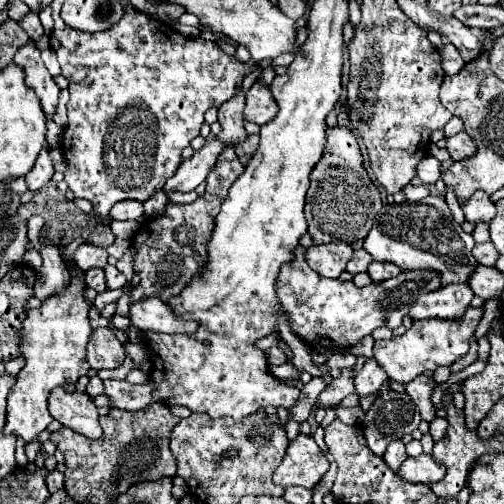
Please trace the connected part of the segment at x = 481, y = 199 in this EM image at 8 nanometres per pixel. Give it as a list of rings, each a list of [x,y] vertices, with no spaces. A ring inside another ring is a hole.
[[[477,190],[469,200],[463,200],[461,208],[465,212],[465,218],[469,222],[473,222],[473,224],[477,224],[477,222],[491,222],[495,212],[497,212],[495,204],[489,200],[489,194],[485,194],[481,190]]]

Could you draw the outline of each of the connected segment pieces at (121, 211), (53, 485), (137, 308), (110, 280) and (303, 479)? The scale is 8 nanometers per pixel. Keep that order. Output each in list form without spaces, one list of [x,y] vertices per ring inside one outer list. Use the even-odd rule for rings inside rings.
[[[123,200],[117,202],[109,214],[113,220],[143,220],[143,204],[133,200]]]
[[[47,470],[45,484],[47,484],[49,492],[57,492],[63,486],[63,474],[59,470]]]
[[[149,296],[149,300],[131,302],[129,306],[129,320],[139,330],[153,330],[153,332],[167,332],[167,334],[193,334],[197,330],[195,322],[185,322],[179,316],[173,316],[171,308]]]
[[[107,264],[107,268],[105,268],[105,280],[107,280],[107,288],[111,288],[111,290],[121,288],[121,286],[125,286],[125,282],[127,282],[127,278],[125,278],[115,266],[109,266],[109,264]]]
[[[299,434],[295,440],[289,442],[285,458],[273,474],[273,482],[283,488],[313,488],[325,476],[327,470],[329,460],[325,458],[323,450],[317,446],[313,436]]]

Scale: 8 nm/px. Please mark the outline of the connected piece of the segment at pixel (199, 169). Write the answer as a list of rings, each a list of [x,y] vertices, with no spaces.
[[[209,140],[201,150],[197,150],[189,160],[183,160],[179,170],[175,172],[175,176],[171,176],[165,184],[165,192],[191,192],[195,190],[201,182],[205,182],[205,178],[209,176],[209,172],[215,168],[219,154],[225,150],[225,144],[221,144],[219,140]]]

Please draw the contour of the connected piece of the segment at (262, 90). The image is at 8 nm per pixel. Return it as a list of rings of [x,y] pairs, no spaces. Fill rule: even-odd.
[[[255,82],[247,92],[247,106],[245,106],[245,120],[251,120],[259,126],[269,122],[277,114],[277,102],[273,102],[273,94],[269,86],[263,82]]]

